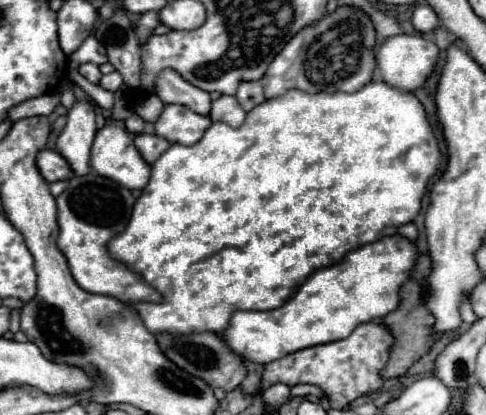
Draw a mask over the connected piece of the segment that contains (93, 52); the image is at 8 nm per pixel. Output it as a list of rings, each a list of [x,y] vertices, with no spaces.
[[[89,36],[80,48],[69,57],[69,68],[77,69],[81,64],[92,62],[97,65],[106,64],[108,58],[99,51],[100,43],[93,36]]]

